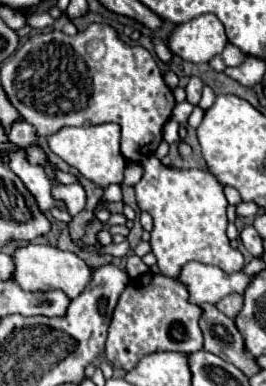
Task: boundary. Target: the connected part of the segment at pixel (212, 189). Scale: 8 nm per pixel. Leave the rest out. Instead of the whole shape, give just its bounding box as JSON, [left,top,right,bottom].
[134,157,244,277]

